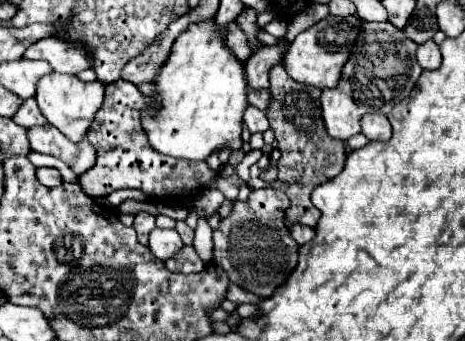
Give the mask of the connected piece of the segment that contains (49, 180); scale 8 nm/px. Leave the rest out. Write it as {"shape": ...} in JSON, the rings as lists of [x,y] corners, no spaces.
{"shape":[[[39,167],[37,169],[37,179],[45,187],[57,187],[61,183],[59,171],[57,169],[51,169],[51,167]]]}

